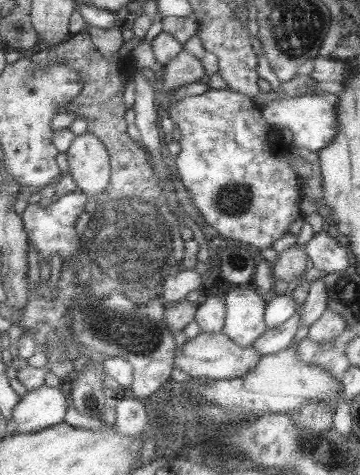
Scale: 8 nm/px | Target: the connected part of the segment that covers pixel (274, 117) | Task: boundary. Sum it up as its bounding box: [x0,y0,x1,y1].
[261,91,338,152]

